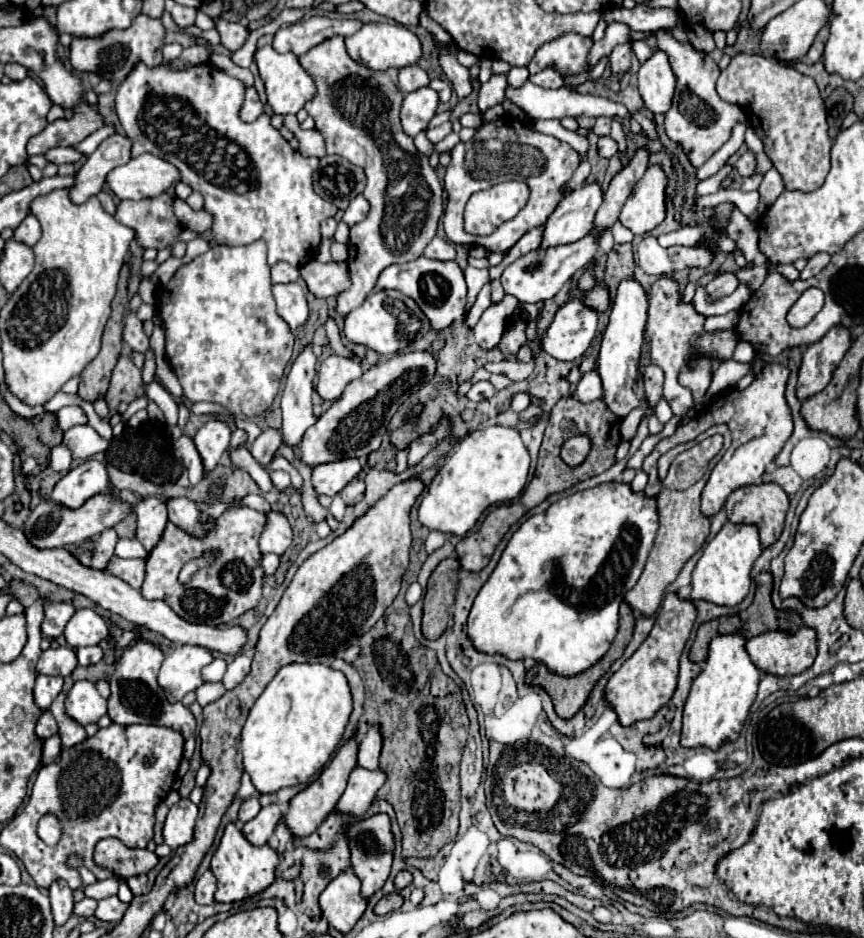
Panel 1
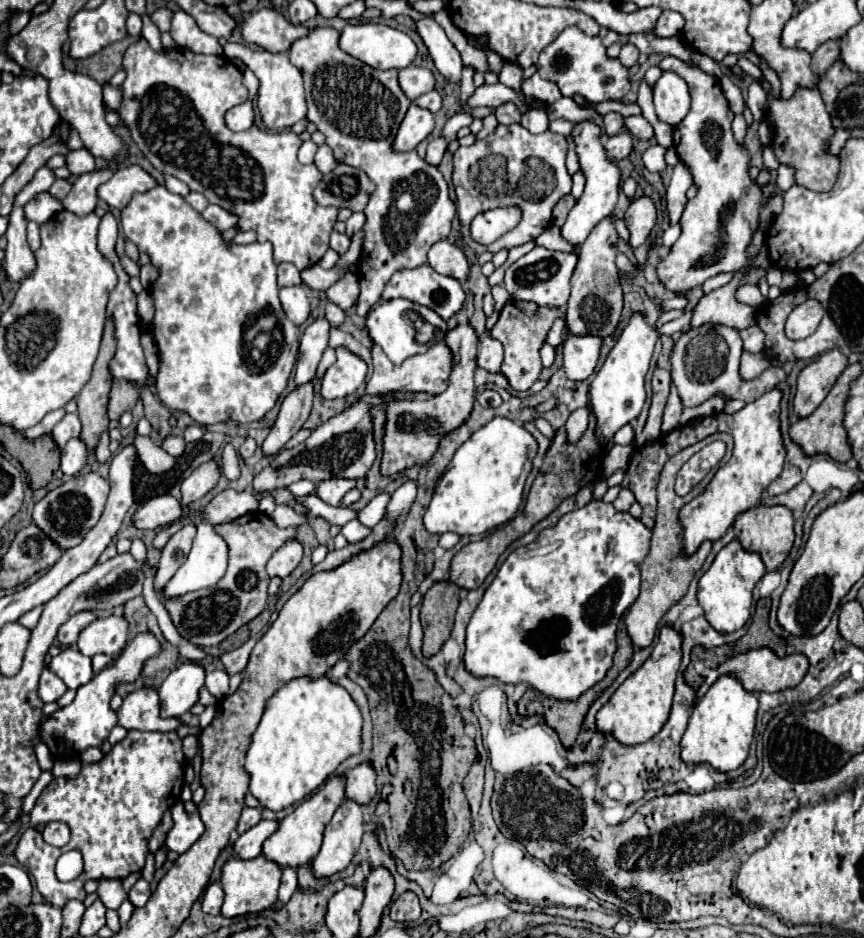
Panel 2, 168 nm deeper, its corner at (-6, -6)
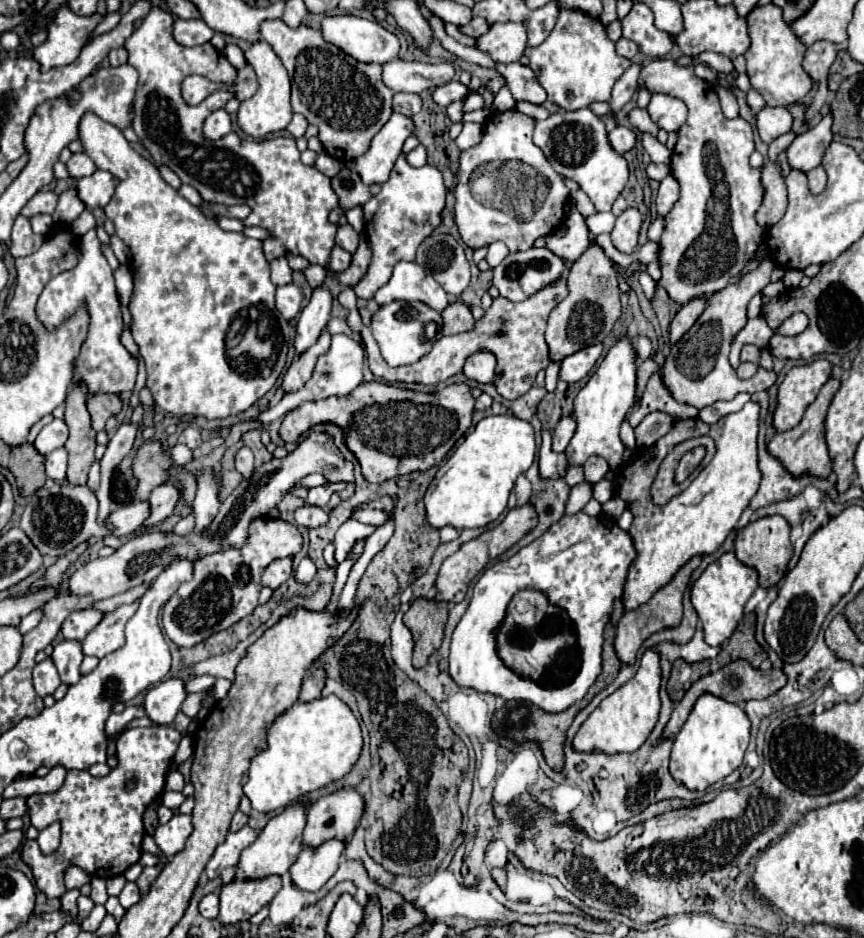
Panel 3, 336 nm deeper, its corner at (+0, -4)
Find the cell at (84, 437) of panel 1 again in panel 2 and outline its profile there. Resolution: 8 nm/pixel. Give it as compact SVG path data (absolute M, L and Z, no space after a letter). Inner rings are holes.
M70 439L62 449L60 471L64 473L64 477L74 477L84 469L86 463L88 463L88 449L84 447L84 443L80 443L80 439Z

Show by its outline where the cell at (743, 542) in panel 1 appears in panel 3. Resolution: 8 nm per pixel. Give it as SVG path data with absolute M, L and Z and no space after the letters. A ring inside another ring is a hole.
M732 551L724 553L718 561L710 563L704 569L704 573L694 581L690 589L690 597L702 621L702 629L708 645L722 645L724 641L730 639L738 621L744 615L744 603L750 599L756 587L758 587L758 573L748 565L744 565L742 561L738 561L738 557Z

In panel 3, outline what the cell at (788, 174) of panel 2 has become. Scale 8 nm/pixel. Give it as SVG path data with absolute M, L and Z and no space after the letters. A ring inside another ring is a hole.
M826 115L816 127L794 139L794 143L786 151L788 165L792 169L810 171L822 163L824 153L834 139L830 125L832 125L832 117Z

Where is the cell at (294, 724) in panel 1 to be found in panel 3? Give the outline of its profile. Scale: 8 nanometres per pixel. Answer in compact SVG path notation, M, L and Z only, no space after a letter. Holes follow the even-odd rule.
M320 697L314 701L296 701L290 709L280 713L266 731L266 749L262 749L258 755L252 757L250 761L250 777L248 783L244 785L244 795L250 799L252 809L260 813L270 813L276 809L284 809L292 803L296 803L302 795L320 789L328 785L334 779L342 779L350 767L356 763L360 749L362 749L362 733L360 725L350 711L350 707L340 701L338 697Z

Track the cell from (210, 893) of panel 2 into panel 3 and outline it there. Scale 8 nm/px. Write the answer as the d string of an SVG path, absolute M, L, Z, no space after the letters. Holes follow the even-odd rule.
M208 893L202 897L200 901L200 913L208 919L216 919L218 917L218 893Z

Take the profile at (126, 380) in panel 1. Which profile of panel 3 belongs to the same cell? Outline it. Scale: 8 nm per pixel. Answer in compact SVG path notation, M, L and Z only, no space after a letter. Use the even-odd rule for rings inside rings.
M98 393L88 397L88 411L92 415L92 427L96 431L102 431L106 421L118 415L120 409L122 409L122 399L114 393Z

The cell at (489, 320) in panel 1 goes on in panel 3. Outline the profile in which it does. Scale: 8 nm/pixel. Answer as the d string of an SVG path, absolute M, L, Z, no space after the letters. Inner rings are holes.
M490 351L474 353L466 359L464 365L464 375L468 379L474 379L478 383L492 383L494 377L494 367L496 367L496 357Z

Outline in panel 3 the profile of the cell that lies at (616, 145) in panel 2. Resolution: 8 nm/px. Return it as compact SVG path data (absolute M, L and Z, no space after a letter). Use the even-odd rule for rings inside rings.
M614 127L610 133L608 133L608 141L612 145L612 149L620 155L624 155L626 151L630 151L636 143L636 133L628 127Z

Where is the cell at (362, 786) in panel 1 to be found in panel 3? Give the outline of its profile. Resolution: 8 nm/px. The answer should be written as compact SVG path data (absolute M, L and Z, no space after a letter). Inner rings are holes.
M326 841L318 849L302 849L290 869L292 883L304 891L318 891L338 869L344 855L344 841Z

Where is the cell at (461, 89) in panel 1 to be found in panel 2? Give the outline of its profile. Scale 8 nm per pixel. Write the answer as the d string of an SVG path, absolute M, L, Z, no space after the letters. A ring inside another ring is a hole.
M422 17L422 19L416 21L416 31L422 37L424 45L428 47L428 53L430 53L436 69L446 79L450 79L454 83L460 83L460 75L462 75L464 65L462 65L460 53L450 43L444 29L432 17Z

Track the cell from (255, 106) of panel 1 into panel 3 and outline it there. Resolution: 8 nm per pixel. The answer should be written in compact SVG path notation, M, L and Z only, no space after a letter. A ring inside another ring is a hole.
M226 109L214 111L214 113L206 119L206 123L204 123L204 135L206 135L208 139L212 139L212 141L228 135L230 131L232 131L232 119L230 119L230 115L226 113Z

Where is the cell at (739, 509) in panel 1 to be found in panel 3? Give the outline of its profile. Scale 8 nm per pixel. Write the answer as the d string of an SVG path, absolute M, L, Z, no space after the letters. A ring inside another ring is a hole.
M770 515L770 517L760 517L760 519L748 523L742 529L736 529L734 553L744 565L750 565L750 567L754 567L758 571L758 581L760 581L762 587L776 585L784 577L786 565L788 565L788 561L792 557L788 521L784 517L780 517L780 515Z

